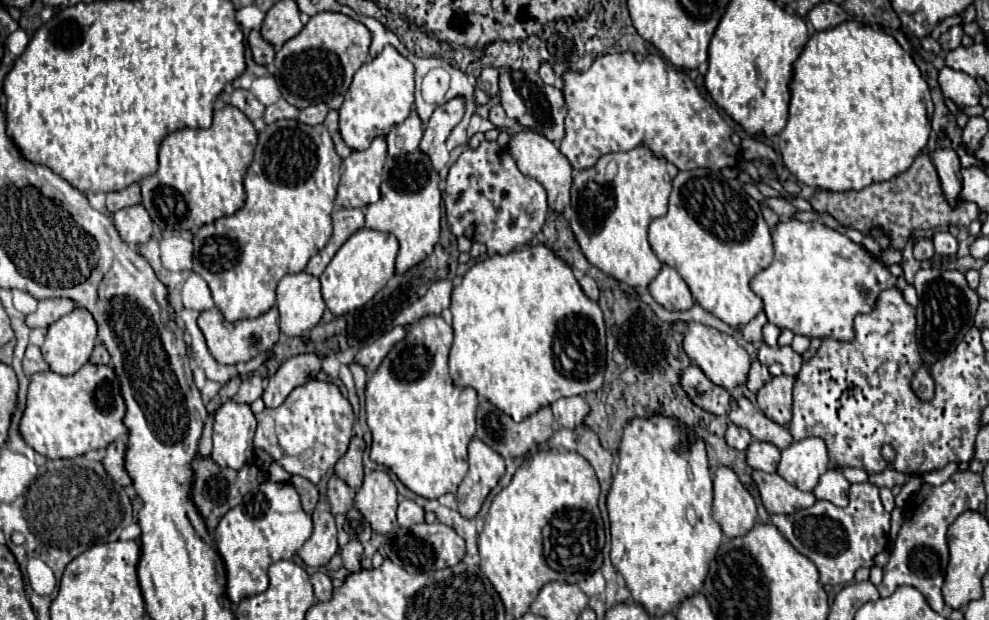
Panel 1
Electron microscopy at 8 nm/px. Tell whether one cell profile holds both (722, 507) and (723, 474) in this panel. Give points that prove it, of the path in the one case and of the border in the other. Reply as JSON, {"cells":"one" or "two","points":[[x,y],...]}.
{"cells":"one","points":[[721,491]]}

